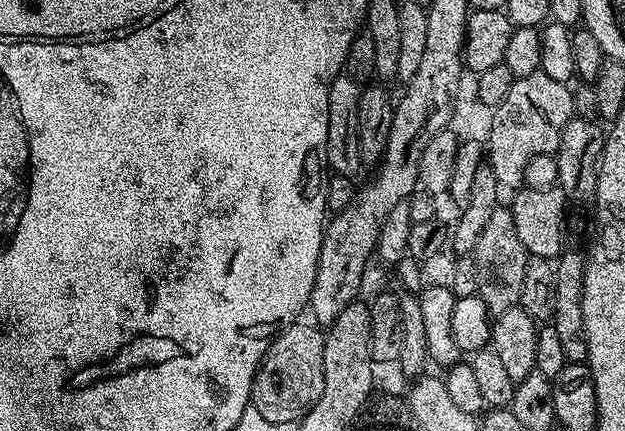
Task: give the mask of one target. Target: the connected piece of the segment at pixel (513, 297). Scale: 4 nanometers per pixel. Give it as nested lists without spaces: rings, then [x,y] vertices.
[[[499,204],[487,219],[483,232],[479,232],[479,240],[471,255],[477,269],[476,295],[487,304],[490,315],[496,316],[507,312],[507,308],[521,305],[523,275],[527,272],[529,255],[523,248],[523,240],[519,240],[519,232],[515,232],[512,209]]]

